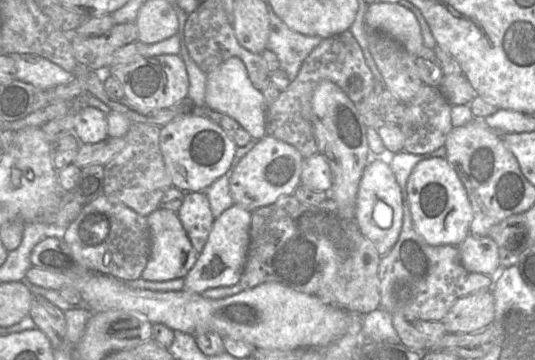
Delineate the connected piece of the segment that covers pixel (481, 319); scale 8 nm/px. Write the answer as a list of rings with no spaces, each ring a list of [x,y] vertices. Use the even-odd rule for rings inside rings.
[[[491,289],[481,290],[458,299],[441,322],[448,333],[472,333],[490,325],[494,312]]]

